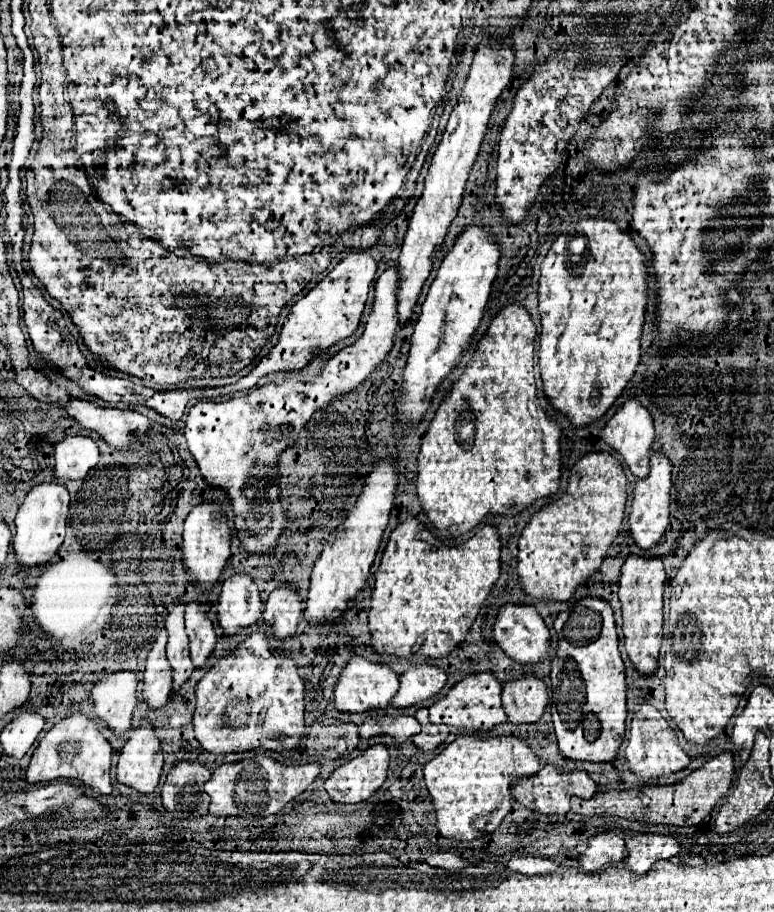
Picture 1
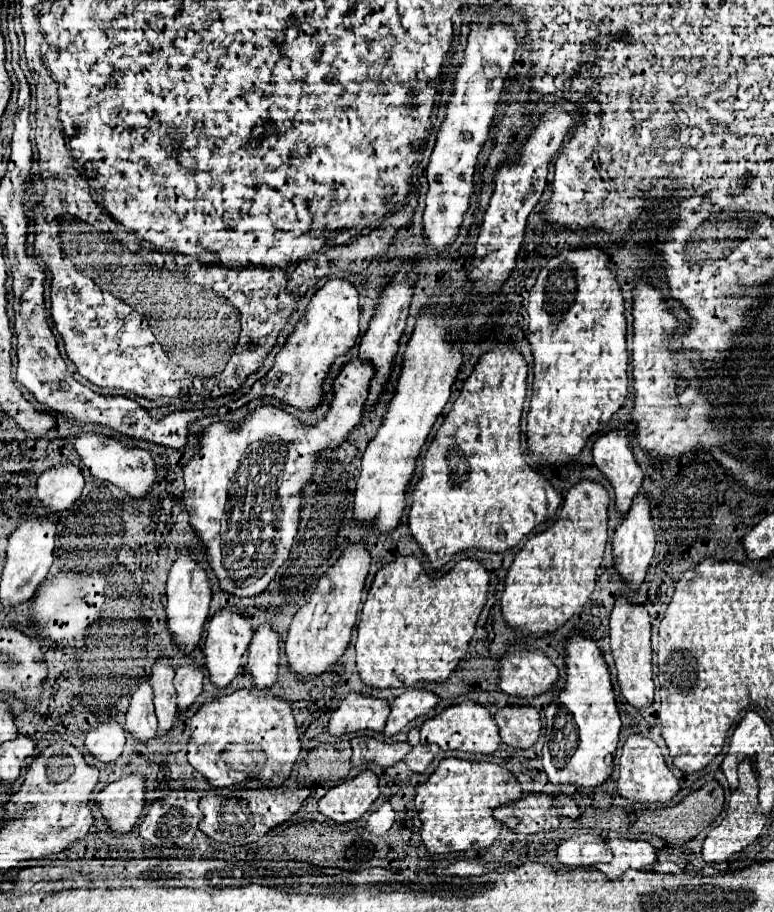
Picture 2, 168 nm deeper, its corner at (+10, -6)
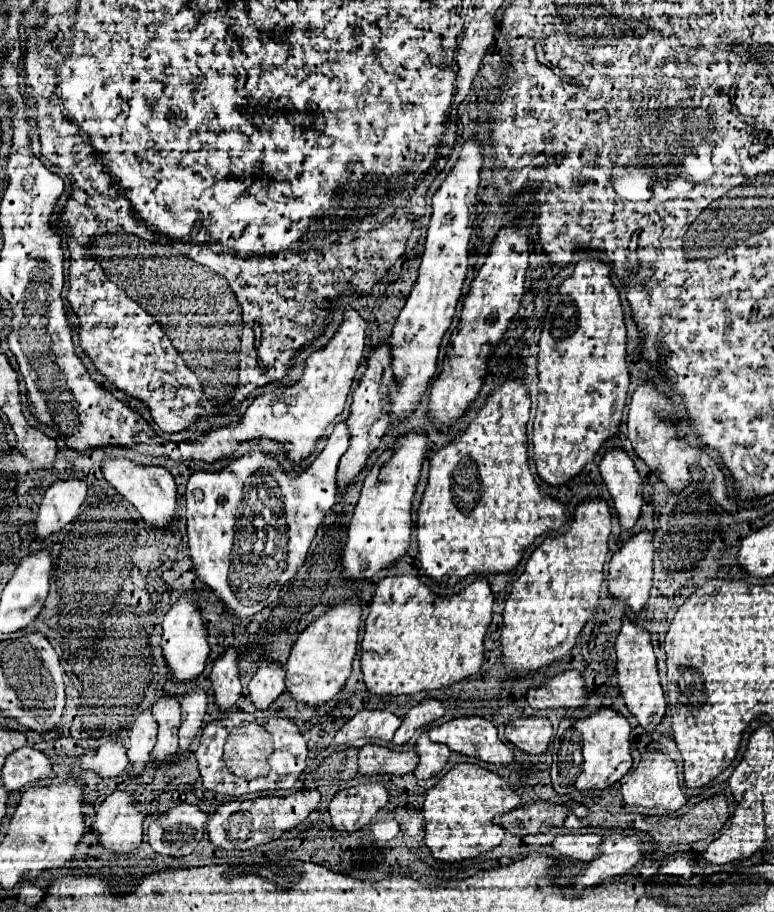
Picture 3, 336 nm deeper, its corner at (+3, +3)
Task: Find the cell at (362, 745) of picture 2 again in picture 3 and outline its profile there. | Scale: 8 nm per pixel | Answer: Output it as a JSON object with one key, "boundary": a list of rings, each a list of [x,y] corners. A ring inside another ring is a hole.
{"boundary":[[[363,746],[359,750],[359,774],[373,776],[373,774],[393,774],[403,776],[415,770],[419,764],[419,756],[409,752],[395,752],[381,746]]]}

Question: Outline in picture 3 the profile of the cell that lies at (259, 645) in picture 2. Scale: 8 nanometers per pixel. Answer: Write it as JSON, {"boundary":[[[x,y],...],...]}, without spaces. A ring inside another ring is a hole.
{"boundary":[[[261,662],[257,674],[249,682],[249,700],[257,710],[267,710],[283,692],[285,668],[275,662]]]}

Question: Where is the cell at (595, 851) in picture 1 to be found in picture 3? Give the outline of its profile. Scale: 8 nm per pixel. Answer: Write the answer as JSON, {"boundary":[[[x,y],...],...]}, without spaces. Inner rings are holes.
{"boundary":[[[569,834],[557,836],[551,842],[555,850],[553,856],[571,862],[591,862],[599,854],[599,844],[601,844],[599,834]]]}

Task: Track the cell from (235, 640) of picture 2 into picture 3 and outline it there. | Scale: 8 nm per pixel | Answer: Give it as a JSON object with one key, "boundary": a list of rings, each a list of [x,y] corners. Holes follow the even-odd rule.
{"boundary":[[[227,650],[221,658],[215,660],[213,672],[211,672],[211,682],[213,682],[213,694],[215,694],[217,708],[221,712],[231,710],[241,696],[241,682],[239,682],[235,650]]]}

